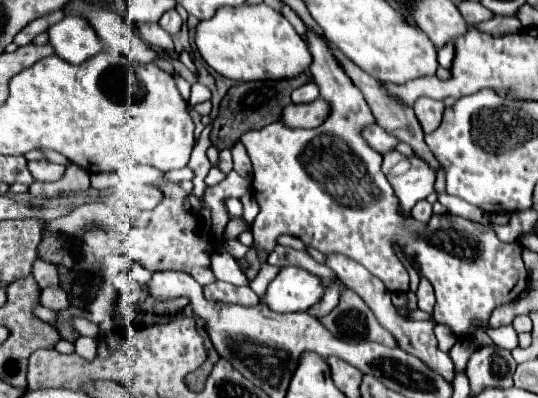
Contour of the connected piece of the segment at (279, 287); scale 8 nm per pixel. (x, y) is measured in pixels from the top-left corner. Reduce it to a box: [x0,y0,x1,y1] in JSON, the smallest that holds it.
[263,266,323,312]

